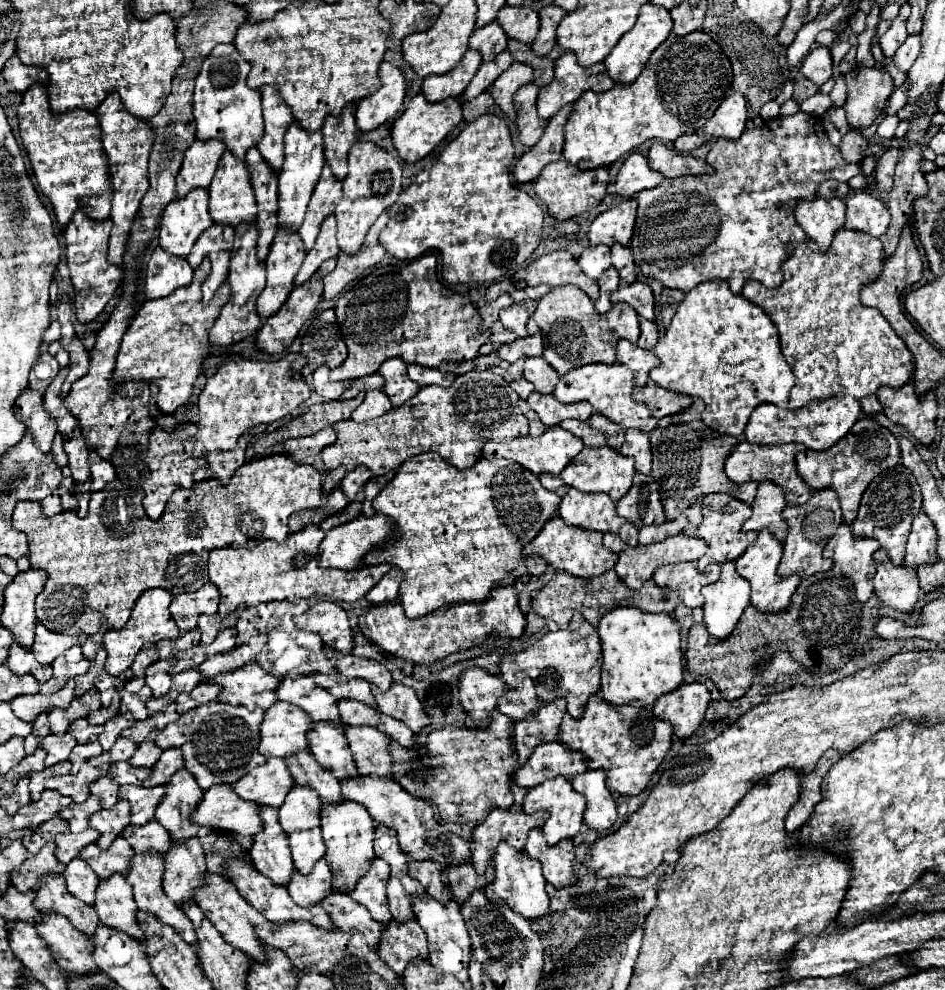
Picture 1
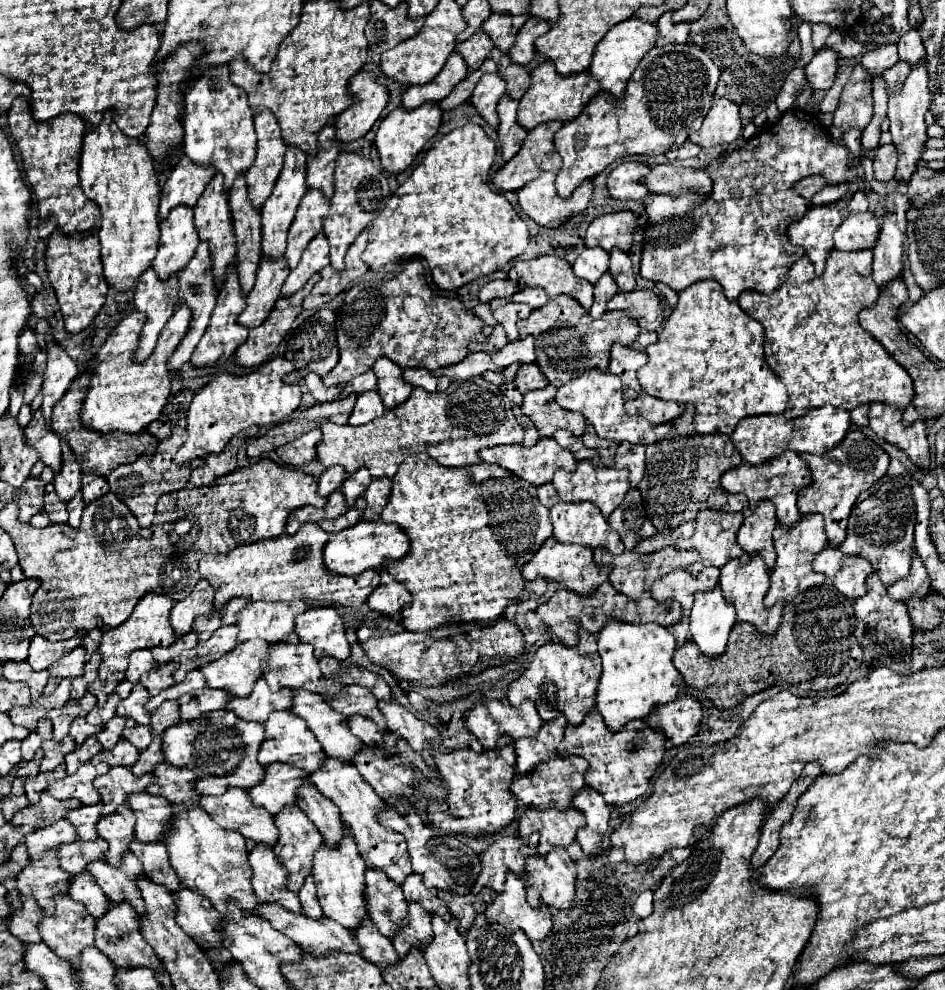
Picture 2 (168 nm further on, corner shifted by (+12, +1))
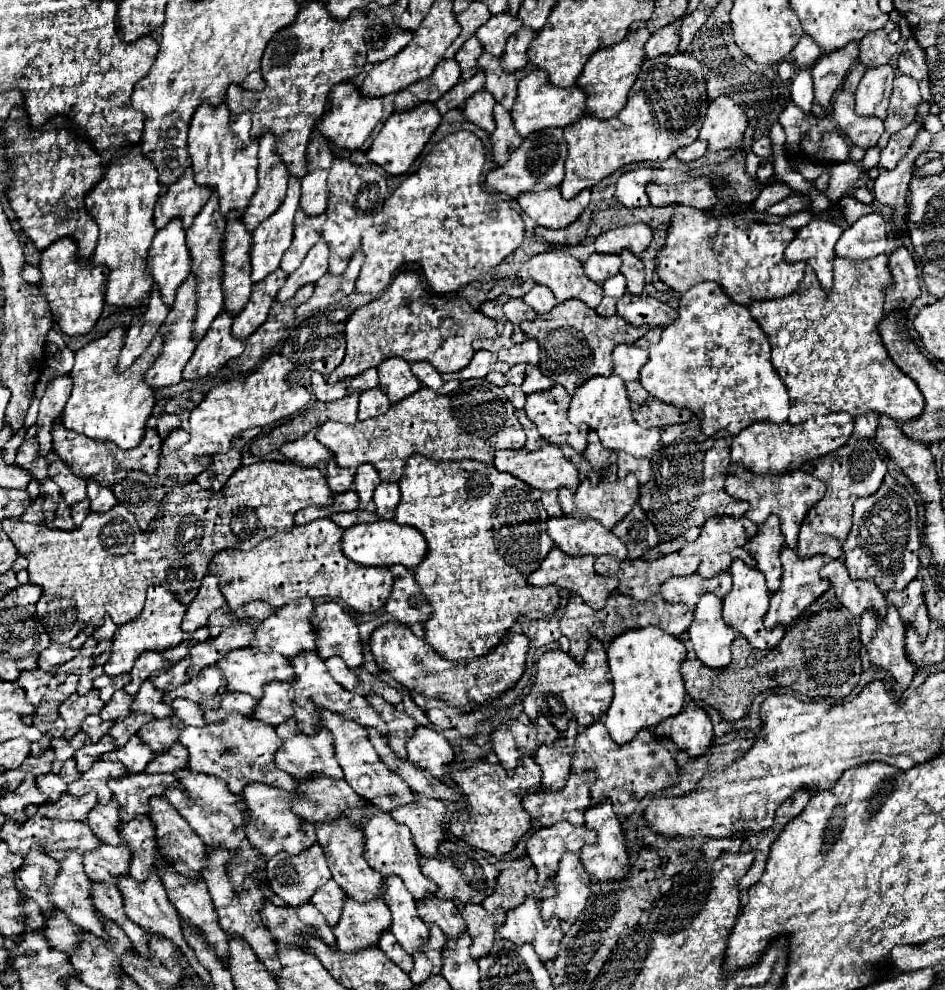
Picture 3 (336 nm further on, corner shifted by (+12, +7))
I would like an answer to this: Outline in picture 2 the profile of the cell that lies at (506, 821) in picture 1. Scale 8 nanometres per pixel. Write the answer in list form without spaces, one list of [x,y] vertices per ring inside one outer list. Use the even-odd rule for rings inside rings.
[[[495,833],[491,845],[483,853],[479,853],[481,873],[477,877],[477,883],[499,893],[507,871],[523,877],[523,857],[535,853],[539,838],[538,833],[531,833],[529,843],[525,843],[519,835]]]

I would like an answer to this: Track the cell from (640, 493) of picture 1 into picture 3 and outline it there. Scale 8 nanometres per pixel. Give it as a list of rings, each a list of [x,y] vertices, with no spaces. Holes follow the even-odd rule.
[[[635,505],[633,511],[621,523],[617,523],[613,533],[627,547],[629,559],[641,559],[645,551],[657,547],[659,543],[653,523],[647,519],[647,515],[641,511],[639,505]]]

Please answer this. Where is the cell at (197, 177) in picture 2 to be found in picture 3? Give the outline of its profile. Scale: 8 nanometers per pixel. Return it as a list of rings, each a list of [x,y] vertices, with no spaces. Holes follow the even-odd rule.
[[[193,169],[185,171],[181,181],[169,185],[167,193],[159,197],[155,205],[153,223],[157,229],[163,229],[171,219],[181,219],[183,227],[193,225],[195,215],[203,209],[211,195],[209,187],[201,187],[193,181]]]

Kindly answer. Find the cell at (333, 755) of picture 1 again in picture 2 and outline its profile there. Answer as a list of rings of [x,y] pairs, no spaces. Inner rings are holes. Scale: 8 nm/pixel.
[[[325,757],[321,767],[317,771],[311,773],[311,781],[317,789],[321,789],[321,793],[325,793],[325,797],[329,797],[341,811],[341,819],[345,821],[345,825],[349,825],[353,829],[357,847],[361,857],[365,859],[367,867],[371,869],[381,869],[387,873],[387,877],[391,881],[395,881],[397,885],[401,885],[401,881],[405,881],[405,877],[409,873],[413,873],[411,869],[411,861],[409,861],[409,853],[407,853],[407,845],[405,839],[399,833],[393,833],[391,829],[381,829],[381,825],[377,825],[377,809],[383,805],[381,797],[359,777],[357,769],[353,769],[351,763],[345,763],[341,759],[335,757]]]

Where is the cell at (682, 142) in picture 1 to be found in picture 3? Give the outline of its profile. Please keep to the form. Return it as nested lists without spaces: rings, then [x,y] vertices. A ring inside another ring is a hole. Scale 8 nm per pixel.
[[[697,139],[695,143],[691,143],[691,145],[687,145],[687,147],[681,147],[675,155],[677,155],[677,159],[681,159],[683,163],[689,163],[689,161],[695,161],[695,159],[703,157],[705,151],[707,151],[707,143]]]

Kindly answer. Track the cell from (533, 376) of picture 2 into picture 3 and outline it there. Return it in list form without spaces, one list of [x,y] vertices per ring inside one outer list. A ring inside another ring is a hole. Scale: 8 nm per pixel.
[[[527,365],[527,375],[525,375],[525,381],[523,381],[523,385],[521,385],[521,389],[523,389],[525,395],[537,393],[537,391],[547,391],[547,389],[551,389],[553,385],[555,385],[555,383],[553,383],[549,377],[545,377],[545,375],[539,371],[539,367]]]

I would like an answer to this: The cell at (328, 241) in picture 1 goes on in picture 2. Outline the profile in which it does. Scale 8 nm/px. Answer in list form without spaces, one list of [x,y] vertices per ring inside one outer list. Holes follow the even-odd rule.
[[[321,231],[321,233],[317,233],[317,237],[313,237],[309,241],[307,249],[301,255],[299,265],[295,269],[291,269],[289,277],[283,283],[281,295],[291,297],[297,289],[301,289],[307,283],[307,279],[313,273],[319,273],[325,265],[329,265],[329,243],[327,243],[325,233]]]

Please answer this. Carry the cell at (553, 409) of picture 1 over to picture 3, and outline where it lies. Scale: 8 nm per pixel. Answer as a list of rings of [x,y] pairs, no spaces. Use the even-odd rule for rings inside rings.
[[[555,385],[549,391],[539,391],[533,395],[527,395],[525,413],[527,417],[537,425],[539,433],[545,441],[553,445],[571,445],[577,453],[583,453],[587,447],[587,427],[577,427],[569,421],[567,409],[569,409],[571,395],[565,391],[565,387]]]

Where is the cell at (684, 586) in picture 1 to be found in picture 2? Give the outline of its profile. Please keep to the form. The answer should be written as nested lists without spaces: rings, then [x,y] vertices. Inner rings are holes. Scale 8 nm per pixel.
[[[679,567],[679,569],[663,575],[661,579],[653,581],[651,595],[657,601],[675,599],[681,603],[683,611],[689,611],[693,605],[693,593],[713,589],[713,585],[717,585],[717,577],[719,577],[717,567],[705,567],[697,577],[693,577],[687,569]]]

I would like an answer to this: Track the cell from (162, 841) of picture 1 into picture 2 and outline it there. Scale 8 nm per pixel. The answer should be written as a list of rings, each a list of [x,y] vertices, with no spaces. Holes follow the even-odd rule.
[[[133,839],[129,843],[129,849],[139,857],[145,873],[149,873],[153,881],[161,881],[161,885],[165,885],[169,891],[177,889],[179,877],[177,873],[173,873],[173,867],[169,865],[169,857],[165,853],[165,845],[161,845],[161,841],[143,843]]]

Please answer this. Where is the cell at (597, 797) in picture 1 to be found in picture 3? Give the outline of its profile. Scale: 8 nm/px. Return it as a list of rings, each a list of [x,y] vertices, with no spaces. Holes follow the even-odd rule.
[[[599,803],[599,805],[589,807],[589,811],[585,811],[585,825],[589,829],[597,831],[597,843],[591,845],[591,847],[583,847],[581,853],[579,853],[585,871],[595,881],[617,881],[617,883],[625,881],[629,877],[629,871],[631,871],[629,849],[627,849],[627,843],[625,843],[623,827],[621,827],[617,815],[613,813],[613,809],[609,807],[609,803]]]

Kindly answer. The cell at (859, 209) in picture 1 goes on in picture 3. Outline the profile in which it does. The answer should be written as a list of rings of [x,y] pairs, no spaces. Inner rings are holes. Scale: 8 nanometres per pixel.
[[[877,213],[861,217],[855,225],[847,227],[835,245],[837,257],[851,261],[865,261],[887,253],[887,225]]]

